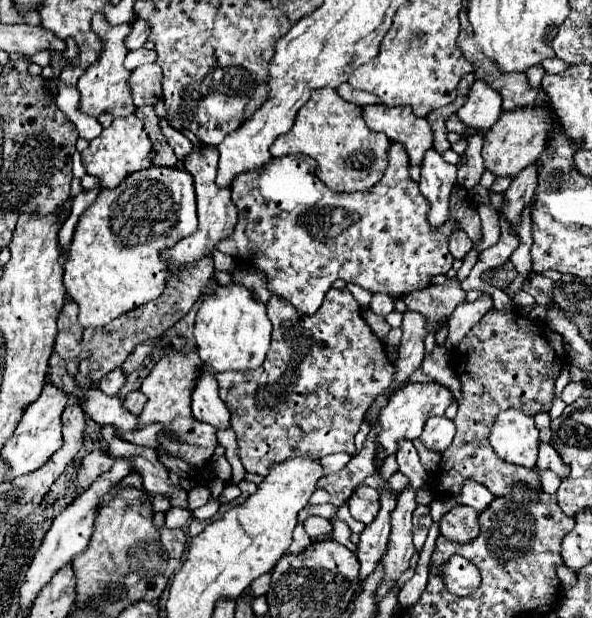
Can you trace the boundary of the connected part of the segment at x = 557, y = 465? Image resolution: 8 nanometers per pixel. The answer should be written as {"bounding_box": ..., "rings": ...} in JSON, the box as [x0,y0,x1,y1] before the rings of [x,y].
{"bounding_box":[537,444,569,480],"rings":[[[541,444],[539,458],[537,458],[537,468],[541,468],[541,470],[553,470],[561,480],[569,474],[569,466],[561,460],[561,456],[549,444]]]}

